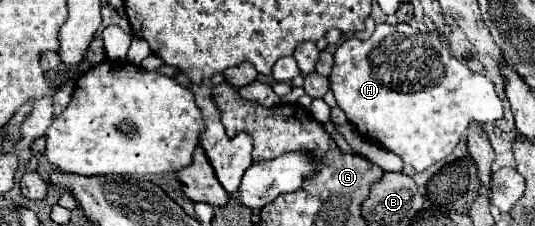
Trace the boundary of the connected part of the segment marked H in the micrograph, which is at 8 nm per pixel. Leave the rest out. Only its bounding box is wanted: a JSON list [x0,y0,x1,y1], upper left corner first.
[329,23,503,173]

